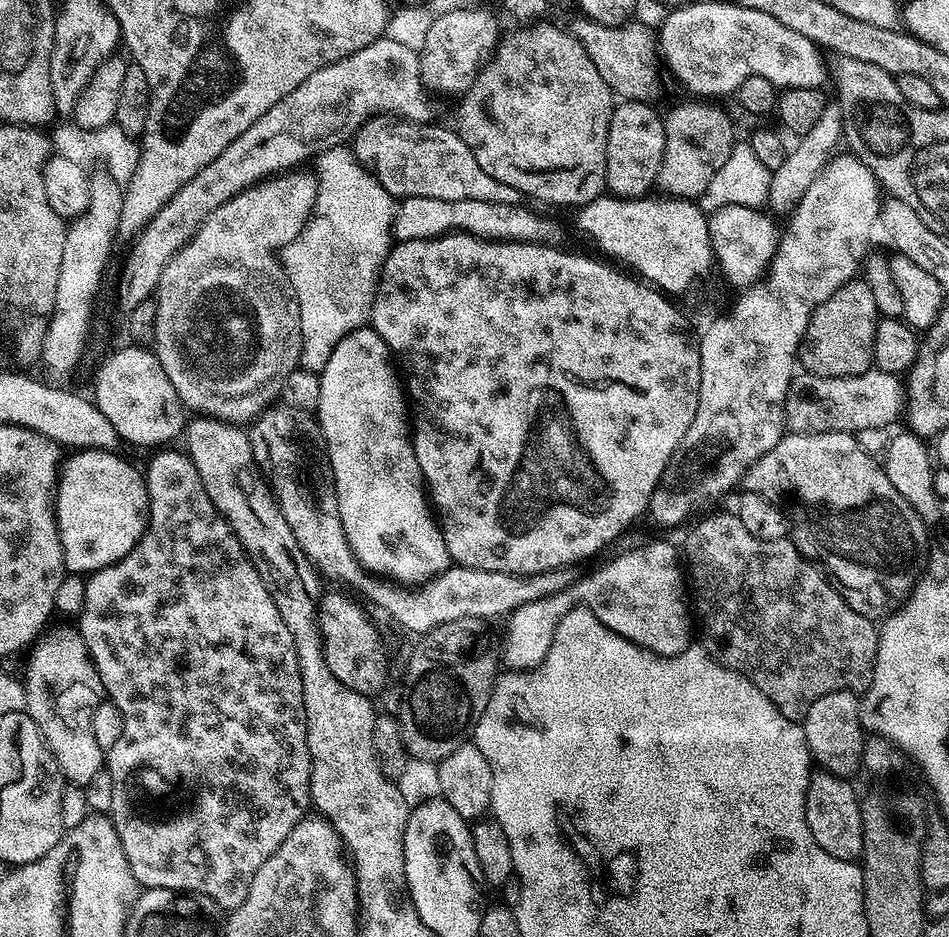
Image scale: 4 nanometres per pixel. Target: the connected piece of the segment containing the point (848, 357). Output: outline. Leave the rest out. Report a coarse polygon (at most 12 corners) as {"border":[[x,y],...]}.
{"border":[[861,278],[812,311],[798,364],[842,378],[873,367],[878,313]]}

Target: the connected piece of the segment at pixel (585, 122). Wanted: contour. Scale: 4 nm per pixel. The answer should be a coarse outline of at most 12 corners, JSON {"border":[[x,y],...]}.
{"border":[[516,26],[459,97],[490,178],[606,188],[614,93],[571,31]]}

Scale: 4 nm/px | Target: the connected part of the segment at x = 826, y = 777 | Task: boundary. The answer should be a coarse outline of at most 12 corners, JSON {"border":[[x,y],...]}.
{"border":[[813,771],[806,826],[826,854],[864,851],[862,800],[851,783]]}

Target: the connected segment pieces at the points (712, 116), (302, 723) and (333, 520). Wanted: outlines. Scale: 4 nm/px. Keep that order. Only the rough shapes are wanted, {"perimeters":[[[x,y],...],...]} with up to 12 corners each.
{"perimeters":[[[688,98],[664,121],[655,187],[695,201],[732,152],[731,117]],[[183,451],[85,579],[137,885],[246,902],[312,804],[298,654]],[[269,406],[248,441],[298,546],[408,632],[491,622],[550,598],[575,567],[450,566],[409,590],[360,565],[324,435]]]}

